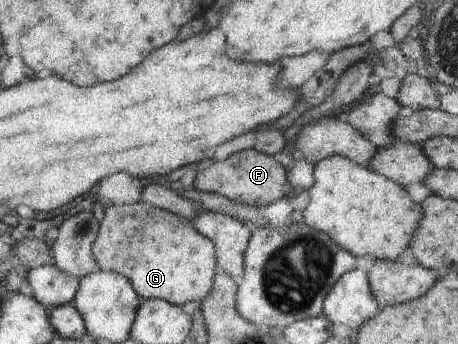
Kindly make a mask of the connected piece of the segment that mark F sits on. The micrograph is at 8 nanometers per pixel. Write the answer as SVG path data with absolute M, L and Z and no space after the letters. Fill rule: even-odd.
M255 148L243 149L224 161L215 161L212 166L197 176L195 188L206 193L219 193L234 203L258 208L269 206L269 204L277 202L279 198L292 197L294 193L284 164Z

